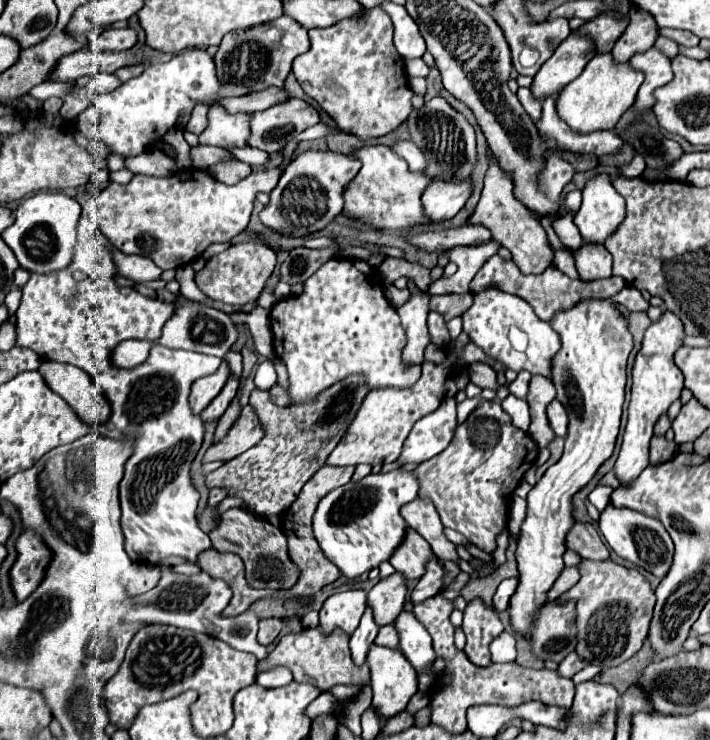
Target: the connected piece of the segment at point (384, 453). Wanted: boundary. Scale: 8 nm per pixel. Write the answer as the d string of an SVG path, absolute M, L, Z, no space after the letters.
M472 341L468 345L464 345L462 351L458 351L458 353L452 353L450 347L444 347L444 353L446 353L444 363L430 363L430 361L422 363L422 377L412 387L408 387L408 389L382 387L382 389L370 391L366 395L366 399L362 401L362 407L358 409L346 435L342 437L338 447L330 453L328 465L360 465L360 463L380 465L380 463L396 461L402 453L404 439L408 437L412 425L420 417L424 417L424 415L428 415L440 407L440 403L444 399L444 383L450 375L454 375L458 371L458 367L468 367L468 365L480 361L480 363L490 365L496 373L502 373L506 369L500 361L490 359Z

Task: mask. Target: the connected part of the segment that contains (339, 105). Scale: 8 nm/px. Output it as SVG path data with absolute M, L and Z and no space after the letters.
M366 9L360 17L342 19L326 29L310 29L310 51L294 61L294 75L302 85L304 93L316 101L320 111L330 115L340 131L352 133L366 141L372 137L382 137L398 129L412 113L412 89L408 85L404 59L398 55L392 43L392 21L382 9Z

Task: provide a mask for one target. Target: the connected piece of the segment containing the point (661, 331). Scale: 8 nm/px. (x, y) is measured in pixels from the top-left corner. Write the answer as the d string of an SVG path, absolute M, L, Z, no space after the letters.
M666 311L660 321L652 323L644 335L642 349L636 355L632 367L632 399L628 407L628 425L620 455L614 465L614 473L622 483L630 483L632 477L638 477L638 473L648 467L648 443L652 439L654 425L682 393L684 377L682 371L674 365L674 353L682 345L682 339L682 323L678 323L678 317L674 317L670 311Z

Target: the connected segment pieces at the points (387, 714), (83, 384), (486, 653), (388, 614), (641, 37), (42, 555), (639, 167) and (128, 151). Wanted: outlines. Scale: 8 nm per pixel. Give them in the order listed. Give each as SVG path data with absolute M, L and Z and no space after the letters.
M372 645L366 663L374 691L372 707L380 719L388 721L406 709L410 697L418 691L418 681L414 681L414 671L398 649L392 651Z
M44 361L38 369L48 387L58 393L86 423L104 423L111 408L90 375L74 365Z
M474 599L464 611L462 631L466 635L464 653L478 667L492 665L490 661L490 643L504 631L504 625L498 619L498 613L486 607L480 599Z
M394 573L386 579L380 579L366 595L366 605L372 609L374 623L378 627L390 625L402 611L406 599L406 581L400 573Z
M632 7L628 17L630 17L630 25L612 49L612 55L618 63L626 63L634 53L650 49L658 37L658 25L650 13Z
M32 529L24 531L18 537L16 551L18 551L18 559L10 571L10 579L16 599L24 601L46 577L52 551L46 549L44 539Z
M634 150L634 152L633 160L628 165L619 167L620 176L629 178L638 177L646 168L646 164L642 155L640 155L636 150Z
M190 49L176 55L168 63L150 63L146 71L120 85L120 89L98 95L94 107L100 111L100 121L90 129L90 139L100 139L122 157L134 157L158 143L164 133L176 125L182 111L192 111L196 103L212 105L218 101L218 79L214 73L214 57L204 49Z

